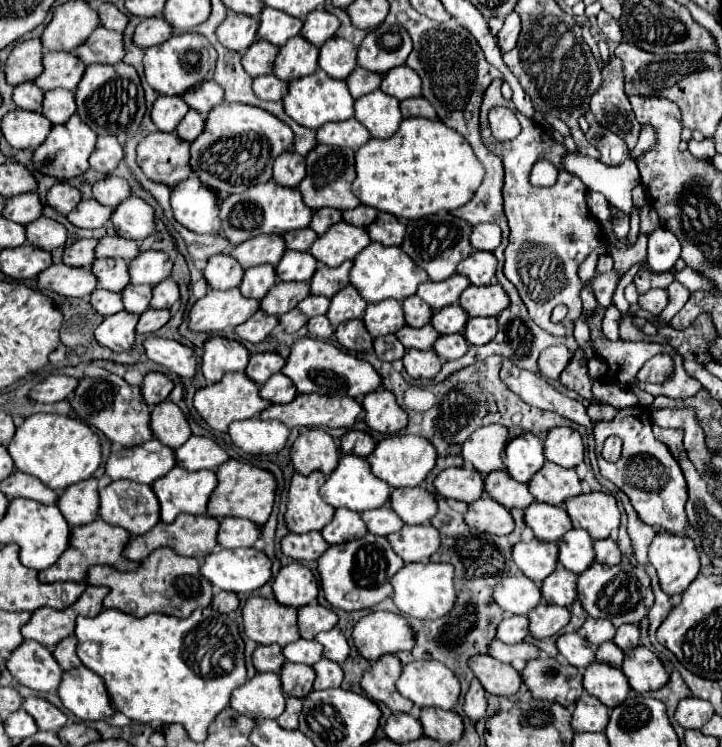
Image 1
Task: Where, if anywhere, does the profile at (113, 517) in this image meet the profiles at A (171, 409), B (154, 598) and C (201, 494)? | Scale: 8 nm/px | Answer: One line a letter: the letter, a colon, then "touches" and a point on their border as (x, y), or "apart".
A: apart
B: apart
C: touches (157, 501)

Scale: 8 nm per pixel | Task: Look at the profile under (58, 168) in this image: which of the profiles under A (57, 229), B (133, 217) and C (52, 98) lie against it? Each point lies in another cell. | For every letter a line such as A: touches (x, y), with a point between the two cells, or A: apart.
A: apart
B: apart
C: touches (64, 122)

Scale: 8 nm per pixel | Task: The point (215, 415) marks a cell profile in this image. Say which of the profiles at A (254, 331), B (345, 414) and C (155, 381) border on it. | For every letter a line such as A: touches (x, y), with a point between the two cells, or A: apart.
A: apart
B: touches (264, 409)
C: apart

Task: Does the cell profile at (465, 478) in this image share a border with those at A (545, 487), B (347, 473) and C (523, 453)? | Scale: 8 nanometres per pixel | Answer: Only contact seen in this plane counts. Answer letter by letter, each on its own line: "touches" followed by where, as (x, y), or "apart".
A: apart
B: apart
C: apart

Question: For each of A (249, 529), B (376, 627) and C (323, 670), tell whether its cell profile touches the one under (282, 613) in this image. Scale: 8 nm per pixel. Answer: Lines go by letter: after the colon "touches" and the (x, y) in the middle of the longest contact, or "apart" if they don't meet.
A: apart
B: apart
C: apart

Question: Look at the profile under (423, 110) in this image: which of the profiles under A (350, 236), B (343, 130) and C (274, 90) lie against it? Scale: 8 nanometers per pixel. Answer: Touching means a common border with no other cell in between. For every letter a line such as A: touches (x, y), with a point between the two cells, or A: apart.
A: apart
B: apart
C: apart

